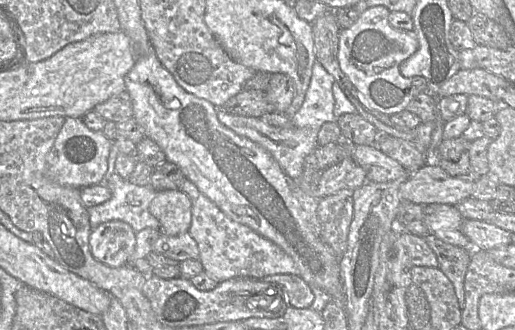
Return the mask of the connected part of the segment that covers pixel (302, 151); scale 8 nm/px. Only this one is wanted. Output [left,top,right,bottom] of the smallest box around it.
[216,60,337,181]

